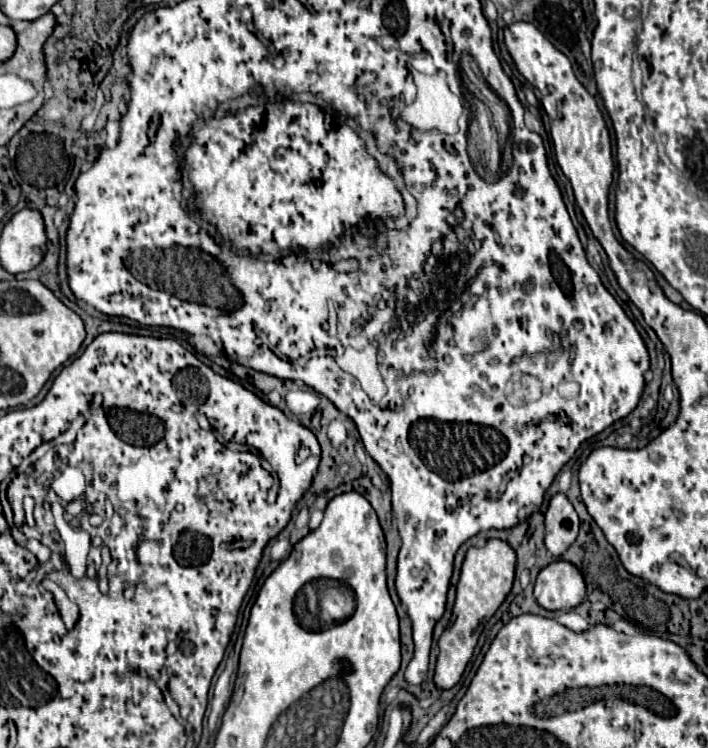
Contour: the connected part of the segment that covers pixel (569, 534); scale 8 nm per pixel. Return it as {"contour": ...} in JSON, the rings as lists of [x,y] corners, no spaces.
{"contour":[[[557,492],[545,512],[545,546],[553,556],[561,556],[579,532],[579,516],[565,494]]]}

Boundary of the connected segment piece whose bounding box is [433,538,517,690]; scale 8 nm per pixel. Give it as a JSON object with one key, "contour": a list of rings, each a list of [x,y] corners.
{"contour":[[[497,538],[487,540],[487,544],[481,548],[469,548],[457,584],[453,624],[439,638],[439,656],[437,656],[433,677],[437,688],[447,690],[459,682],[477,646],[477,640],[473,636],[475,630],[499,610],[507,594],[511,592],[513,578],[515,578],[515,562],[517,562],[515,550],[507,542]]]}

